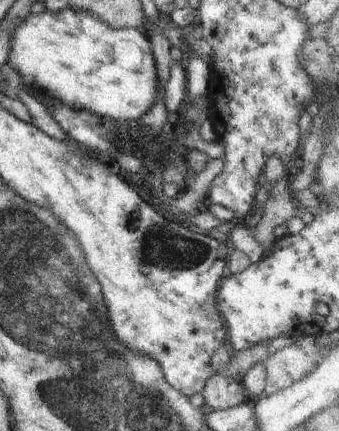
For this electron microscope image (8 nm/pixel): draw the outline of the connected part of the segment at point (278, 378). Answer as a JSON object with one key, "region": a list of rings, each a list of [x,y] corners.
{"region":[[[303,339],[301,343],[285,347],[263,362],[267,370],[266,386],[263,395],[270,396],[300,382],[311,373],[323,355],[317,343]]]}

